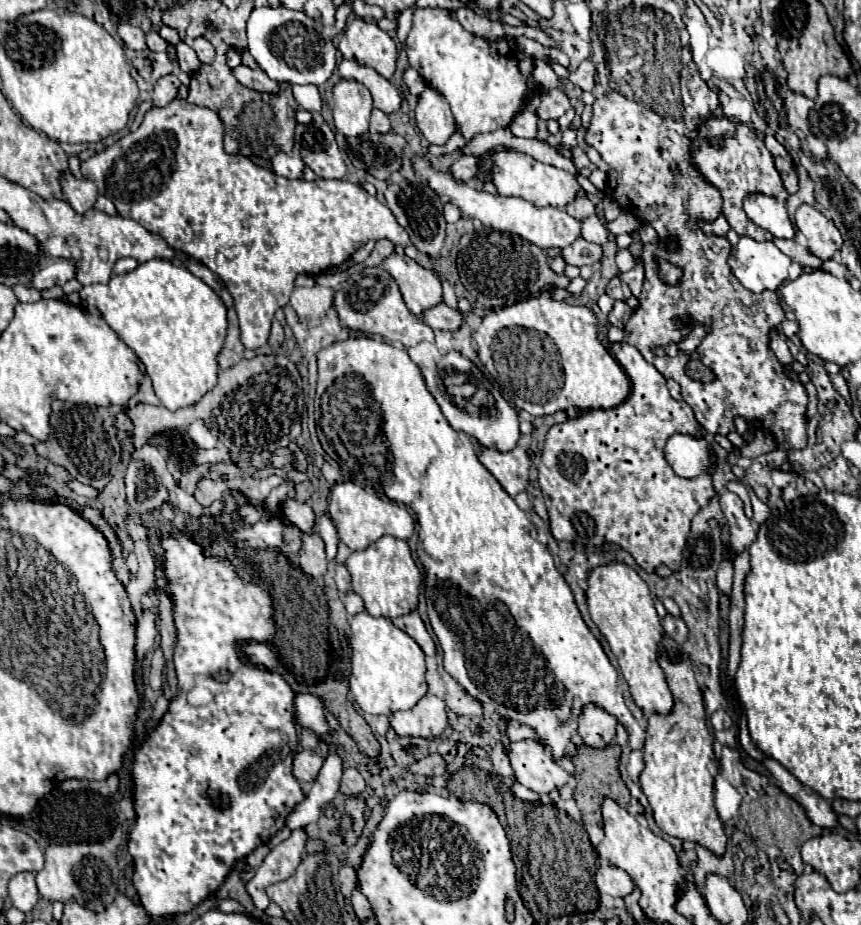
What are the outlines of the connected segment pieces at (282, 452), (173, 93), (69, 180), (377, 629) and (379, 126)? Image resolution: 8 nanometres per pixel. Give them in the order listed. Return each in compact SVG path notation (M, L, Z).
M287 448L275 450L275 454L271 458L271 466L275 466L275 468L287 468L289 462L291 462L291 452Z
M169 74L169 76L163 76L157 84L155 84L155 90L153 90L153 106L167 106L171 100L177 98L177 88L179 88L179 78Z
M65 172L61 176L61 188L65 200L71 204L75 212L85 212L87 208L93 208L93 202L97 200L97 186L93 180L87 178L75 178L71 172Z
M367 612L351 618L351 666L349 692L353 702L367 714L391 716L397 710L413 708L427 694L425 654L389 618L375 618Z
M375 108L375 110L371 112L371 128L373 128L373 130L377 130L377 132L381 132L381 134L389 132L389 130L391 130L391 124L389 124L387 114Z

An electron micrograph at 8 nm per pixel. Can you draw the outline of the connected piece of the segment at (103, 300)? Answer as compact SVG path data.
M149 260L125 274L113 274L107 284L89 284L81 288L81 300L95 306L103 320L117 332L117 336L137 354L145 364L147 376L161 404L169 410L185 408L199 402L207 390L217 384L217 354L227 334L227 310L221 298L187 268L175 266L169 260Z

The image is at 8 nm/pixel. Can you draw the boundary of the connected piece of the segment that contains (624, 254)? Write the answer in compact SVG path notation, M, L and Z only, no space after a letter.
M617 250L615 260L617 260L617 266L619 266L619 270L621 270L621 272L627 272L627 270L631 270L631 268L635 266L633 256L629 254L629 250Z

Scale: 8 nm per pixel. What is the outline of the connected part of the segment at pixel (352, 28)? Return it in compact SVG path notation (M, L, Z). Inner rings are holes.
M353 20L337 48L343 58L357 60L359 64L373 68L383 78L391 78L395 72L397 46L393 38L377 24Z

